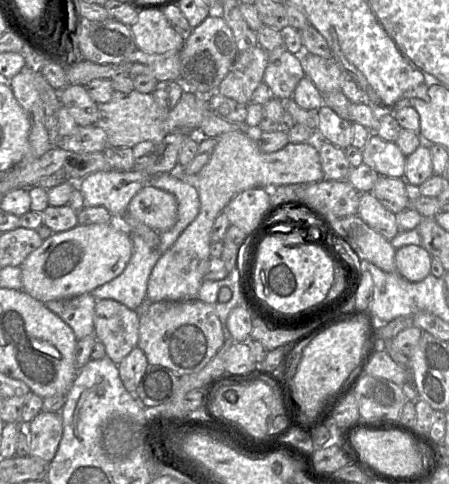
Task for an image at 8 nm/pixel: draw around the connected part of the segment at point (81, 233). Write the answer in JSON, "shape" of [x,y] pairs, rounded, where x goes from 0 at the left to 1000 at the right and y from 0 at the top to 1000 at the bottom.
{"shape":[[[252,448],[245,461],[174,463],[156,475],[120,481],[53,537],[45,548],[49,599],[96,626],[198,607],[267,568],[287,541],[294,521],[296,504],[290,483],[276,469],[252,459]]]}

